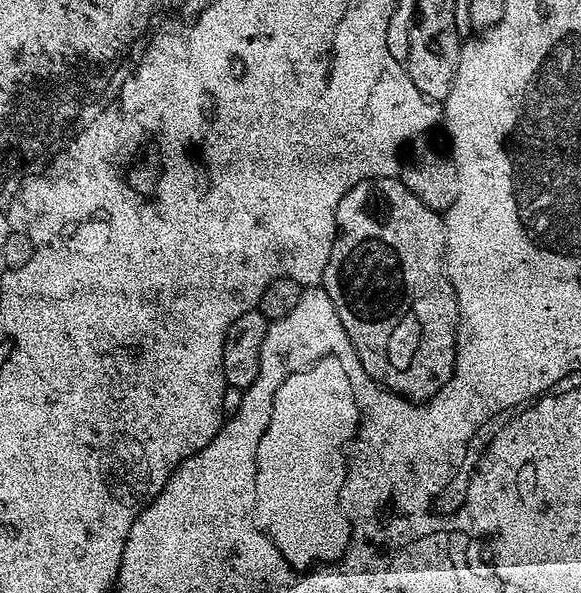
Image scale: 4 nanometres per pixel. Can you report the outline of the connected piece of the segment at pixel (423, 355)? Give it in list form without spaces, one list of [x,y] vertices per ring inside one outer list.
[[[399,178],[390,179],[367,179],[358,185],[354,185],[338,201],[338,213],[336,214],[336,240],[330,249],[330,261],[326,261],[326,269],[322,286],[325,293],[334,301],[334,309],[358,353],[358,361],[362,361],[362,369],[374,382],[393,391],[395,395],[400,395],[404,399],[413,401],[427,401],[433,399],[439,391],[450,381],[452,370],[456,364],[456,323],[460,319],[458,305],[456,304],[456,294],[450,284],[446,274],[446,248],[444,245],[444,220],[441,212],[431,211],[406,185],[401,183]]]

